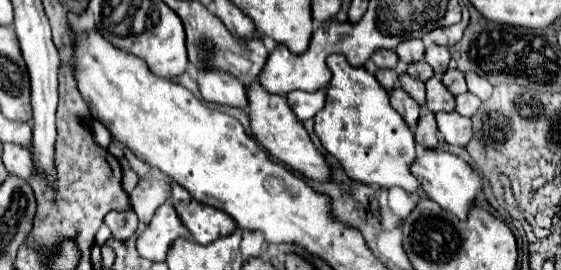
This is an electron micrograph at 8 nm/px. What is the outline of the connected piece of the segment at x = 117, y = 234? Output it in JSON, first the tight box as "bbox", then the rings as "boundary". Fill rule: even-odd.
{"bbox":[104,210,138,240],"boundary":[[[132,210],[126,212],[108,212],[104,218],[104,224],[110,228],[112,236],[118,240],[130,238],[138,228],[138,216],[134,216]]]}

